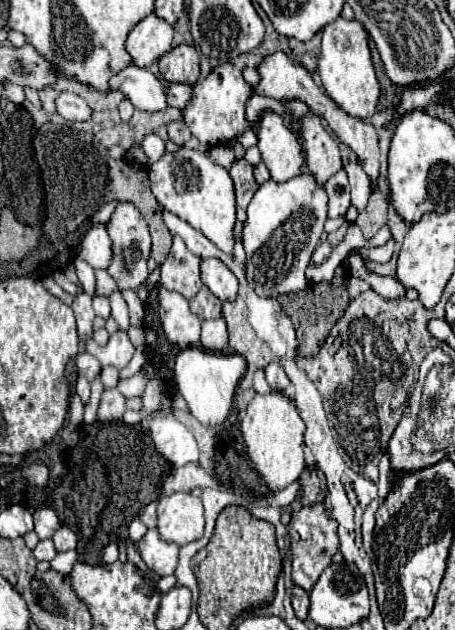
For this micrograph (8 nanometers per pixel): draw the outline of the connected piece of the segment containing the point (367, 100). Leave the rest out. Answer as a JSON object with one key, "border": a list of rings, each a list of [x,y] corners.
{"border":[[[339,17],[337,21],[329,23],[323,29],[317,73],[321,75],[327,95],[349,115],[367,119],[375,113],[377,101],[379,101],[379,83],[377,83],[373,61],[371,61],[367,33],[359,21],[355,21],[355,19],[347,21],[343,17]]]}

